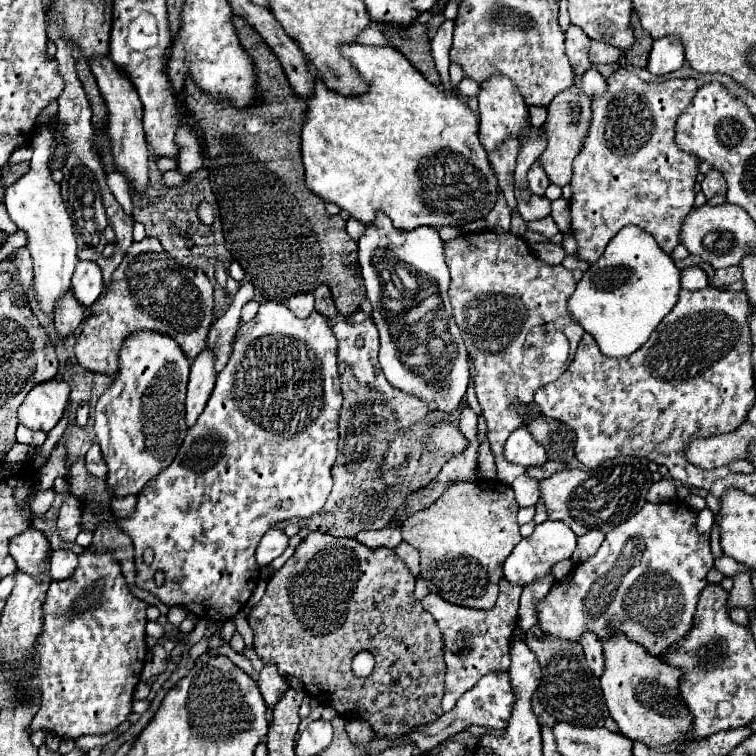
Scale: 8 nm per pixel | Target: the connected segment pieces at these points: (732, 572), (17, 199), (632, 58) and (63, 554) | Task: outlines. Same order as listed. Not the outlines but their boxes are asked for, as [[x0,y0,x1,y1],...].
[[714,556,754,576],[4,126,78,318],[624,14,654,68],[50,550,76,580]]

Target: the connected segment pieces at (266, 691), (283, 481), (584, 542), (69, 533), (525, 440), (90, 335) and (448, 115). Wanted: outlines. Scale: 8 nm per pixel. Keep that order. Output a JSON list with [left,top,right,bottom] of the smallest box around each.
[[258,664,288,708],[118,302,342,622],[572,530,604,565],[58,496,82,542],[504,424,546,466],[76,238,212,374],[302,44,498,230]]

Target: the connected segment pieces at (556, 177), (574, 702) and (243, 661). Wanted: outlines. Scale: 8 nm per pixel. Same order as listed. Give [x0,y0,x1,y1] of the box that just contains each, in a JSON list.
[[538,84,590,186],[526,624,610,728],[208,646,258,680]]

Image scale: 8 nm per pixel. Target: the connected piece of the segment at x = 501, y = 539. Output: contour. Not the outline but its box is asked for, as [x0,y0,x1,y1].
[402,480,520,608]

